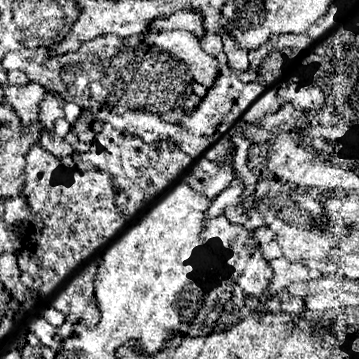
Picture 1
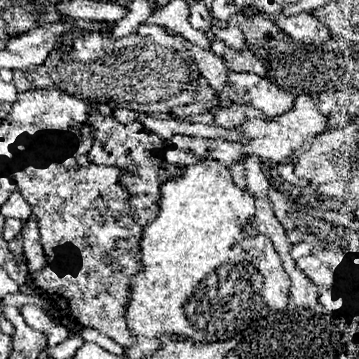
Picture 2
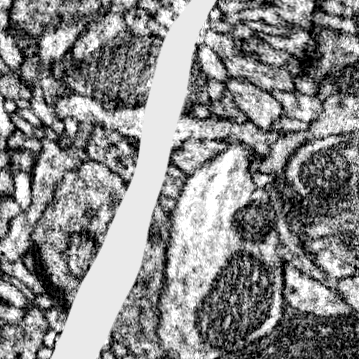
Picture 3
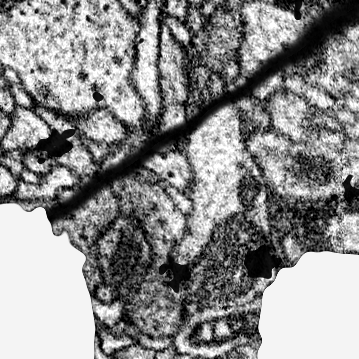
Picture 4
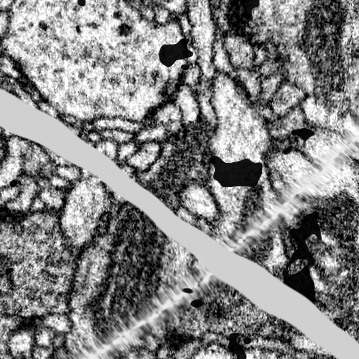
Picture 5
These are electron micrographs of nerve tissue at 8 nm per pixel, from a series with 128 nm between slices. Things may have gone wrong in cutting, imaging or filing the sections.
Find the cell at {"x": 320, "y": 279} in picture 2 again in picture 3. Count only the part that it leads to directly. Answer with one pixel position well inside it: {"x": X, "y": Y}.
{"x": 336, "y": 269}

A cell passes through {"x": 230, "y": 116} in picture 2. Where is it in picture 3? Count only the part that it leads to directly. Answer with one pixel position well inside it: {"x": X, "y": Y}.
{"x": 281, "y": 125}

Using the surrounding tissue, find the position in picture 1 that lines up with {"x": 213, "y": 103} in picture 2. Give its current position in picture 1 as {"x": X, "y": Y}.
{"x": 216, "y": 111}

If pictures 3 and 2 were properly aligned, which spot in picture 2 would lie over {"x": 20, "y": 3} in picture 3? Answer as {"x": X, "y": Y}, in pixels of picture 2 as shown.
{"x": 31, "y": 4}

